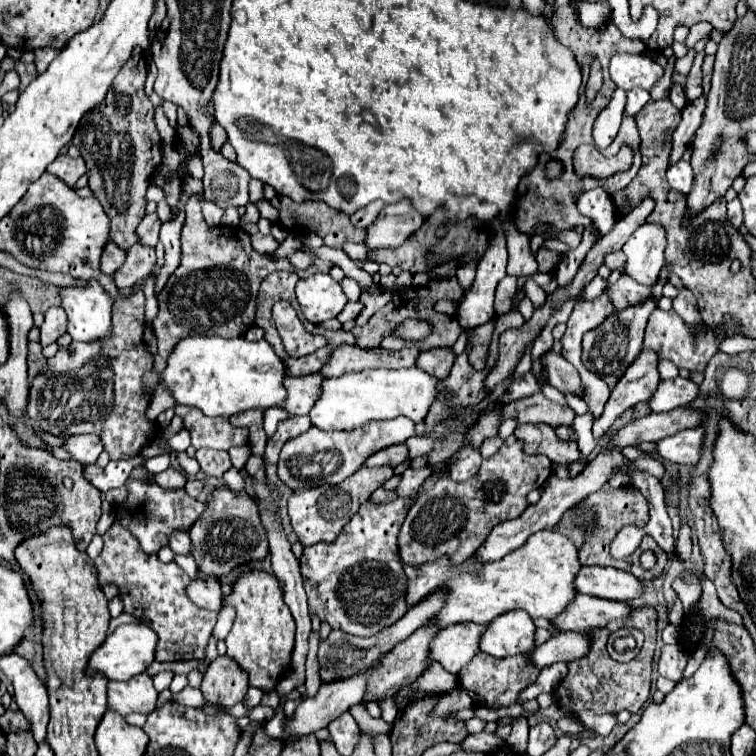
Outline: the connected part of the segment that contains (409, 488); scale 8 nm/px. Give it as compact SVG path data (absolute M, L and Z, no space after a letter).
M408 467L406 471L400 473L400 483L398 483L398 487L396 487L396 495L398 495L398 497L406 497L406 499L414 497L414 495L418 493L420 485L424 483L424 479L426 479L430 473L432 473L430 467L422 467L422 469L412 469L412 467Z

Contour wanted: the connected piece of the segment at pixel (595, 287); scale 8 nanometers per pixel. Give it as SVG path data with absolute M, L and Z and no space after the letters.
M596 275L596 277L584 287L584 299L594 299L594 297L598 297L598 295L604 291L606 285L608 285L608 283L606 283L600 275Z

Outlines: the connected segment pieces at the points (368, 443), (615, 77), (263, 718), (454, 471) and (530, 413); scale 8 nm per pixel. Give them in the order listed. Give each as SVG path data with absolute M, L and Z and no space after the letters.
M392 419L382 423L366 423L366 427L356 427L354 431L318 431L316 427L308 429L306 433L290 439L284 443L278 459L278 479L290 487L334 487L350 477L354 471L362 467L362 463L376 451L386 449L390 445L406 443L406 439L414 437L414 423L410 419Z
M618 53L610 59L610 77L624 91L632 87L650 91L662 75L664 75L664 69L648 55Z
M259 704L254 709L249 711L249 718L251 721L259 721L260 723L269 721L275 715L275 710Z
M464 447L456 453L454 461L450 463L450 477L454 481L466 481L466 479L476 475L480 463L482 463L480 451L470 451Z
M536 393L530 399L512 401L504 405L500 413L502 421L506 421L506 417L512 417L518 423L546 423L550 427L570 425L576 415L570 407L560 407L550 399L546 399L542 393Z

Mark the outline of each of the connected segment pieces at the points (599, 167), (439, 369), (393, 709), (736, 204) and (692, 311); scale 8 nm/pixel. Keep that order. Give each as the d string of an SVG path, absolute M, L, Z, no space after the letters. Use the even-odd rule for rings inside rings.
M580 145L574 153L574 171L580 175L580 177L598 177L598 179L604 179L604 177L610 177L610 165L608 165L608 159L598 151L594 149L592 145Z
M430 349L418 355L418 367L436 379L446 379L452 365L454 365L454 355L450 349Z
M382 699L382 701L380 701L380 709L382 709L382 719L384 719L386 723L394 723L396 713L398 713L398 707L396 707L394 699Z
M738 197L728 203L728 219L732 221L734 227L742 225L742 207L740 207L740 199Z
M688 289L679 290L672 307L688 326L702 322L696 298Z

